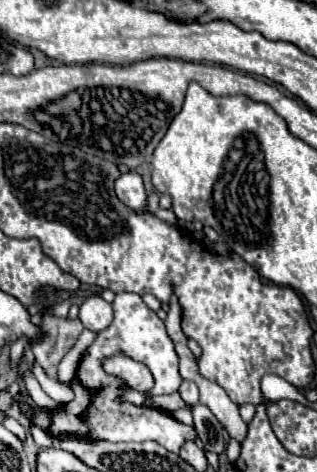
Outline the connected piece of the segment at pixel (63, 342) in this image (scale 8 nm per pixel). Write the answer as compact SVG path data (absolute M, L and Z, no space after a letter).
M46 315L40 323L42 329L42 337L32 345L32 353L38 361L38 365L44 369L44 373L58 381L58 363L62 361L62 357L70 351L70 337L74 337L74 341L80 337L80 333L84 331L80 319L68 321L68 319L56 319L52 315Z

